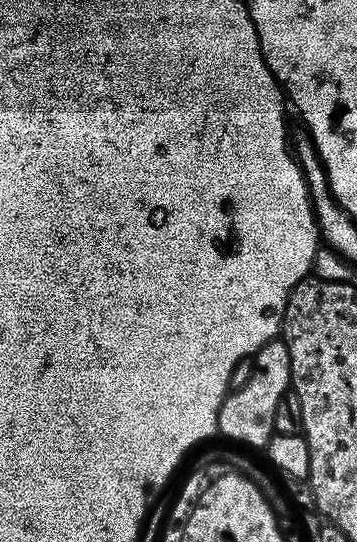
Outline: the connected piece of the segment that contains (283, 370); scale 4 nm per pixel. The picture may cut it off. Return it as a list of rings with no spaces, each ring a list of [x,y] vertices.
[[[272,342],[264,344],[259,348],[258,353],[253,355],[254,371],[252,378],[242,388],[237,391],[237,396],[231,398],[226,404],[226,409],[222,411],[222,428],[226,434],[234,435],[234,438],[242,438],[242,441],[259,443],[266,439],[266,436],[272,436],[276,432],[276,413],[274,412],[274,403],[281,397],[286,398],[291,389],[290,380],[290,353],[284,352],[284,348],[272,348]]]

